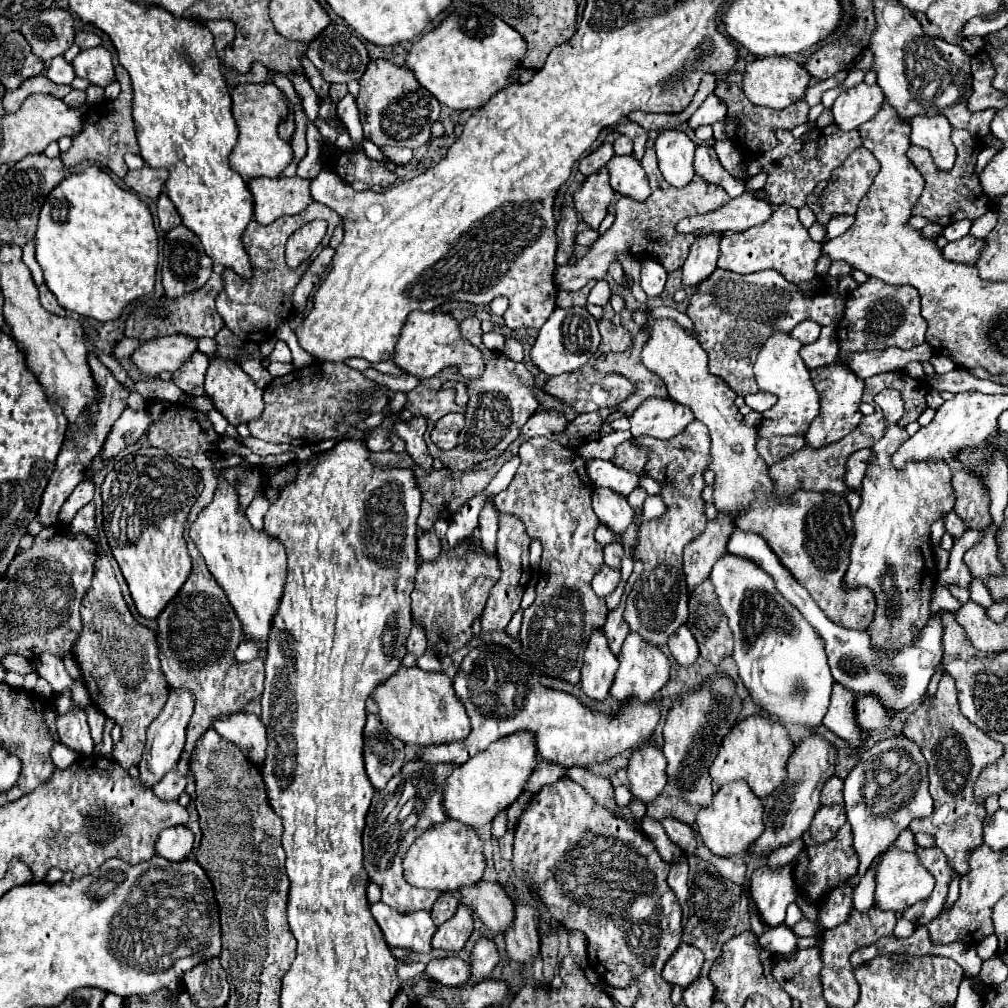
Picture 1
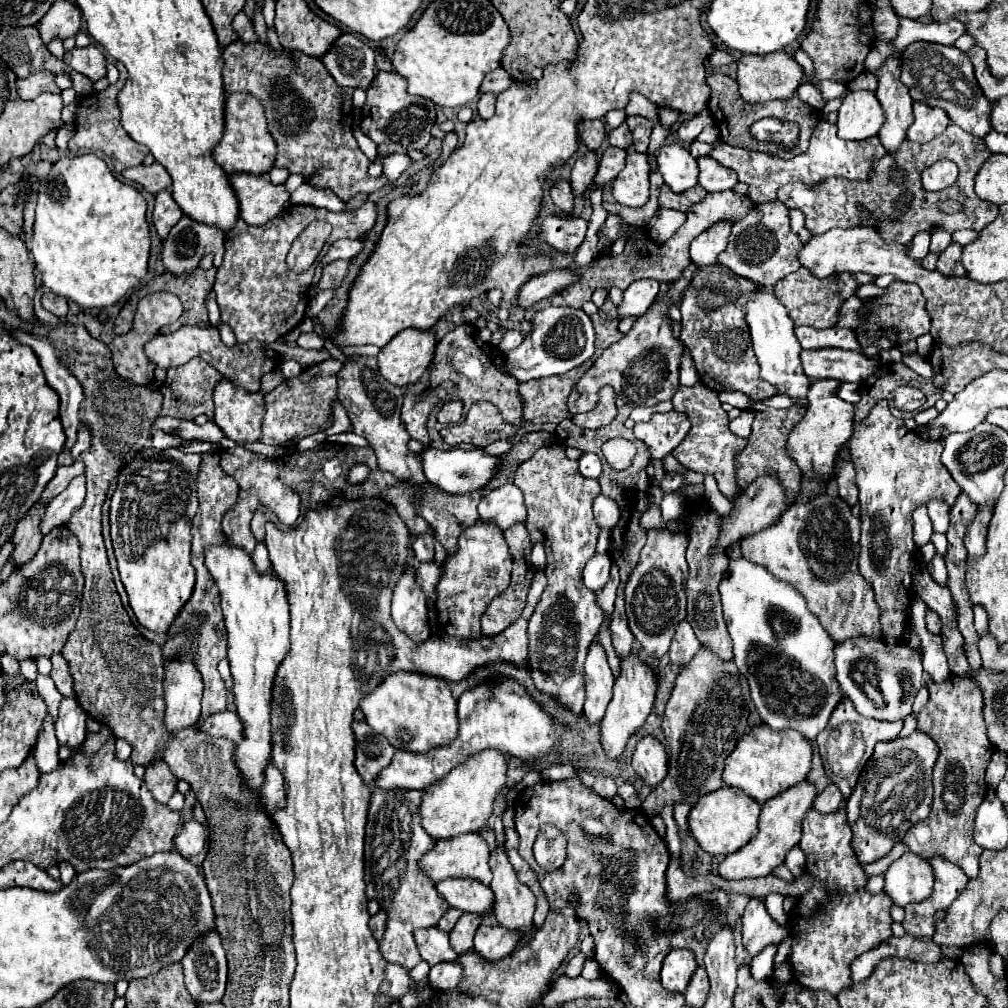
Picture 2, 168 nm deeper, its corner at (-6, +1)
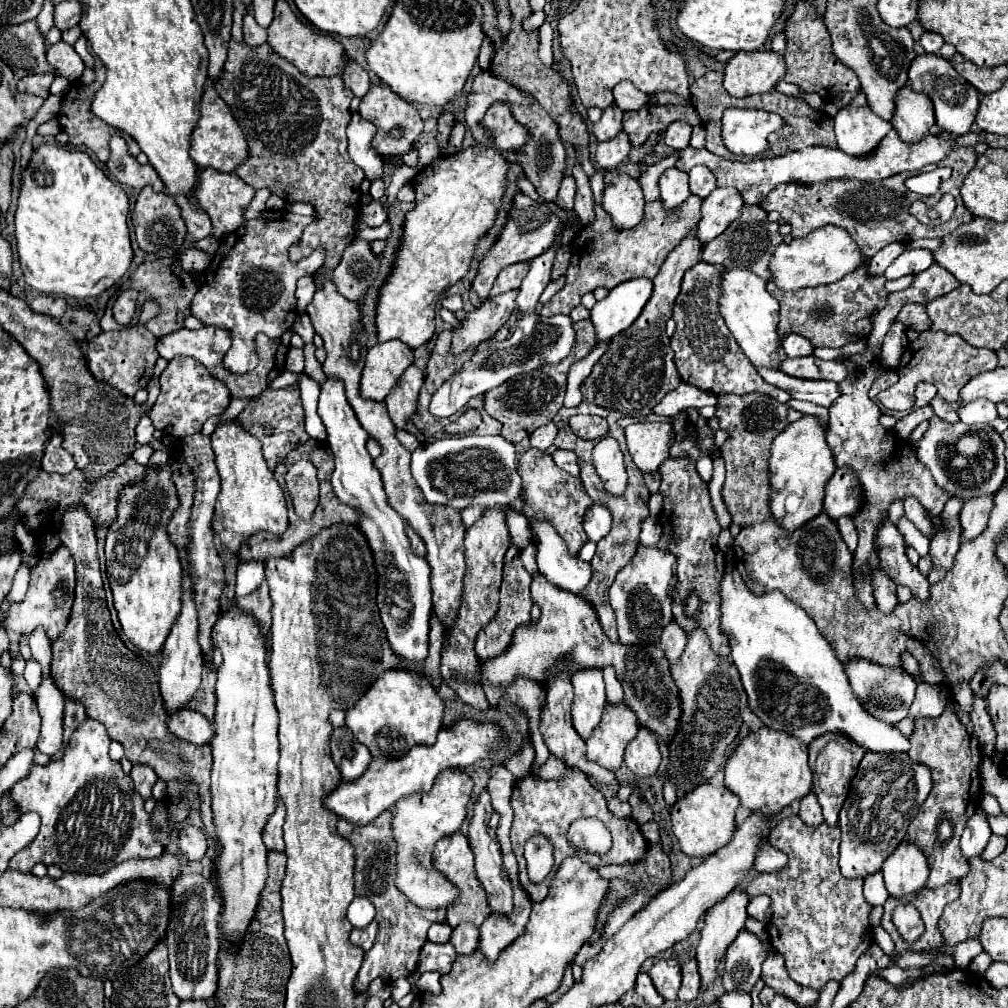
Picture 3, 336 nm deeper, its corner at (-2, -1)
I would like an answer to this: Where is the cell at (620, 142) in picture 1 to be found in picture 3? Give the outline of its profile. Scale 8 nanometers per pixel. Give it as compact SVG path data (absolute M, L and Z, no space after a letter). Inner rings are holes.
M611 104L607 110L603 110L601 120L593 124L593 136L595 136L599 142L611 140L611 138L617 136L617 132L623 128L623 126L621 126L621 118L623 118L621 108L617 108L615 104Z

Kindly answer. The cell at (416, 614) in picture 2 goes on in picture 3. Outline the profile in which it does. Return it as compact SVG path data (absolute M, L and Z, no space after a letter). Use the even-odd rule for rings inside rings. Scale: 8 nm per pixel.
M327 378L321 386L317 412L327 430L327 442L335 456L333 492L339 502L361 512L357 528L361 528L377 564L377 606L381 622L389 638L389 646L399 660L423 662L429 652L429 620L431 620L431 582L429 564L425 558L417 558L405 536L405 522L389 506L383 490L381 474L373 464L365 444L369 434L357 422L353 408L345 398L345 388L339 378Z

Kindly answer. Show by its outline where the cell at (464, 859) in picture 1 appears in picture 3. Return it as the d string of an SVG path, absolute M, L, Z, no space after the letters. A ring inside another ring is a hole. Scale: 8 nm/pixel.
M455 832L455 834L451 834L451 836L441 838L441 840L435 844L435 850L433 850L433 864L435 864L437 870L441 870L441 874L443 874L453 886L459 888L457 902L453 902L453 904L447 908L447 924L449 924L451 928L455 928L459 922L467 920L467 922L473 922L475 926L479 926L479 924L491 914L491 908L487 902L485 890L483 890L481 882L479 882L477 876L475 876L473 852L469 850L469 840L467 840L467 836L463 836L461 832Z

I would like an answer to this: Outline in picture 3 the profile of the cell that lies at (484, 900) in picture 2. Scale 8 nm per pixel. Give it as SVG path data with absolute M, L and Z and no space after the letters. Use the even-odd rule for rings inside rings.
M443 770L437 780L433 782L433 788L423 794L411 794L397 804L393 804L393 840L397 842L397 876L395 884L397 888L419 908L447 908L459 894L459 890L445 880L441 872L433 868L431 852L437 840L443 836L449 836L457 832L465 820L467 814L467 802L471 798L473 782L469 776L465 776L461 770Z

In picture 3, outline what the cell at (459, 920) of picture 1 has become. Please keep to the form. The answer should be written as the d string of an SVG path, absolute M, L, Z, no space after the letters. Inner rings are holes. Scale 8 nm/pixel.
M461 922L453 928L451 944L455 946L457 954L469 954L479 948L479 928L469 922Z

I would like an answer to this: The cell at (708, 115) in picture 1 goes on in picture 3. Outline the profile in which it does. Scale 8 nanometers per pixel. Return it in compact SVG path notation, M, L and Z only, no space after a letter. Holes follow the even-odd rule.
M673 122L665 130L663 142L673 150L683 150L689 146L689 138L691 138L691 126L687 122Z

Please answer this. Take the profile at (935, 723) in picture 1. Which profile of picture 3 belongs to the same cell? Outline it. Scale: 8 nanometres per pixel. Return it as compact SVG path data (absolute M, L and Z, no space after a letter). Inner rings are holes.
M949 700L945 712L939 718L933 720L917 718L915 732L909 740L911 740L909 758L913 758L915 764L925 764L931 770L933 788L925 804L921 806L921 812L915 816L915 820L911 820L907 834L909 834L909 842L917 844L927 856L931 874L925 886L939 888L953 880L961 880L969 872L967 858L963 858L959 850L959 838L969 816L973 816L981 800L981 778L979 778L981 748L973 734L973 724L969 714L963 714L955 700ZM943 822L951 826L949 838L941 838L939 828Z

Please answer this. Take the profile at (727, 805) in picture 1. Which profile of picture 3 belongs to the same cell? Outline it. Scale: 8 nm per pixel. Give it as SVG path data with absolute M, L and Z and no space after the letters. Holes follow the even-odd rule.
M709 782L699 784L693 792L681 796L669 810L671 828L679 840L681 850L687 856L707 858L713 852L717 852L719 848L723 848L735 832L735 810L737 810L737 806L739 806L739 798L733 792L729 792L725 786L715 788Z

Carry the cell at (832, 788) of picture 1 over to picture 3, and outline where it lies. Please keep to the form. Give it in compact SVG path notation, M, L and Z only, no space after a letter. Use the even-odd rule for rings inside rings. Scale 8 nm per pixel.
M813 792L799 802L799 812L797 812L797 816L799 816L807 826L819 826L819 824L823 822L821 806L819 806L819 802L817 802L817 798L815 798Z

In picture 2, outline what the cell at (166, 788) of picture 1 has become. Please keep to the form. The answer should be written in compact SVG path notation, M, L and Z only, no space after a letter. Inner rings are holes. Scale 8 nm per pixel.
M151 762L145 772L145 786L155 796L157 802L167 804L171 796L177 792L177 778L169 770L165 762Z

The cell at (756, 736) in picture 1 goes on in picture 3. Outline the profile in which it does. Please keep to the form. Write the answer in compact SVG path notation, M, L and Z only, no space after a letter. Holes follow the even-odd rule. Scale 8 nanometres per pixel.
M763 726L759 732L751 732L747 738L743 738L741 744L735 748L735 752L729 756L725 764L725 786L733 794L737 794L741 800L741 806L749 808L751 812L761 812L763 816L777 814L783 808L787 808L793 800L801 800L811 792L811 770L807 764L807 746L787 732L779 732Z

